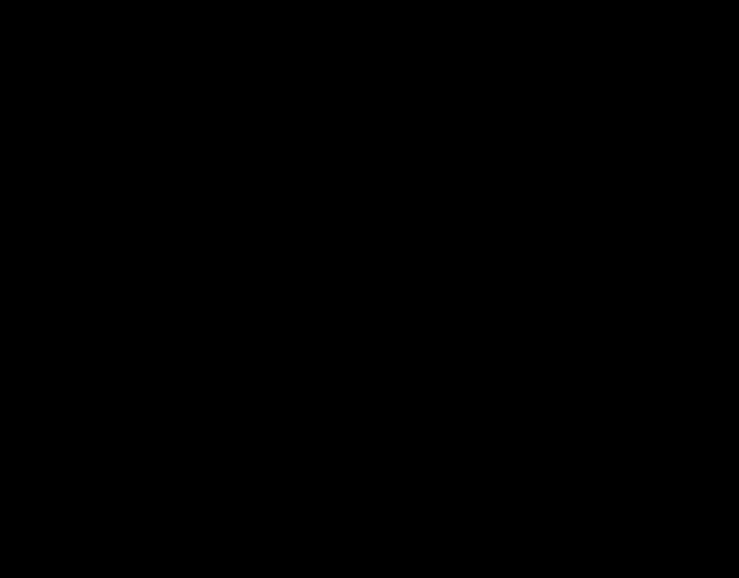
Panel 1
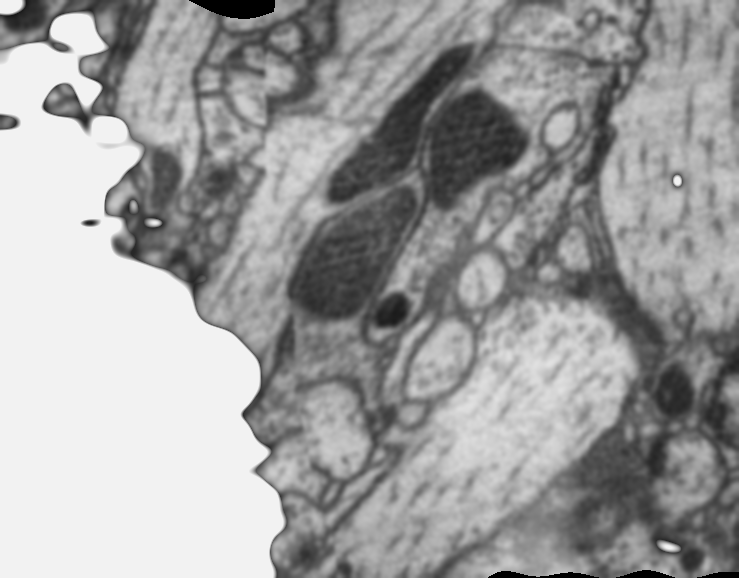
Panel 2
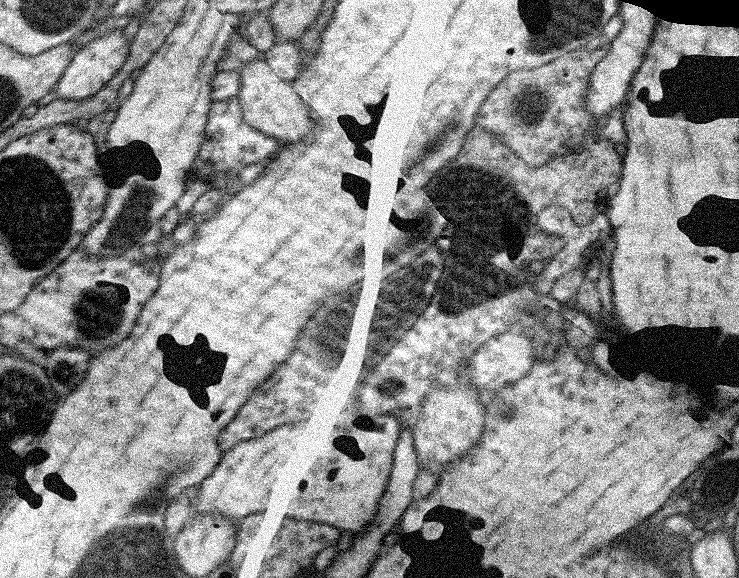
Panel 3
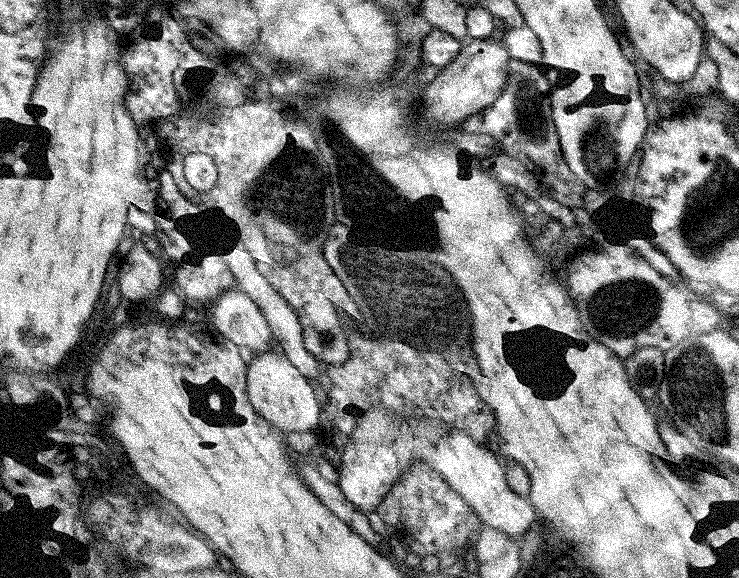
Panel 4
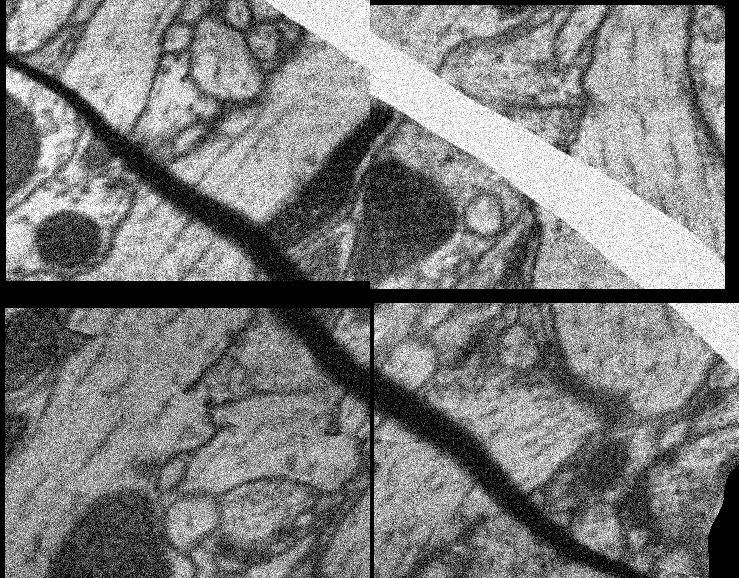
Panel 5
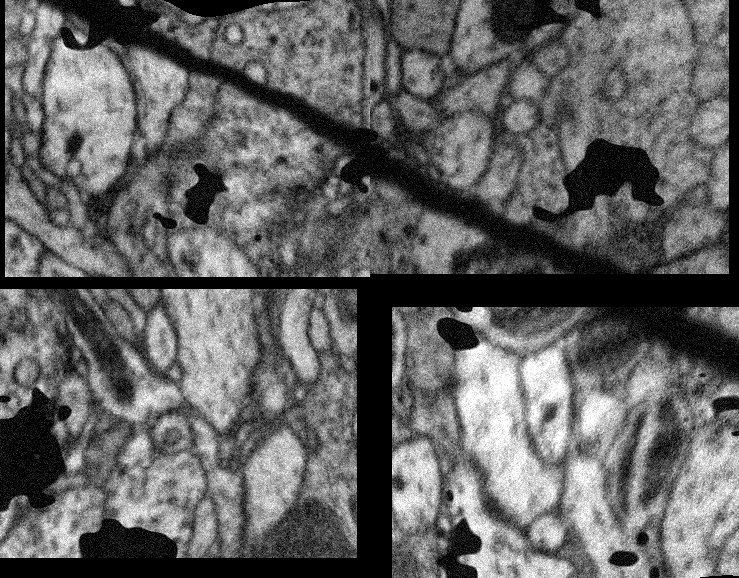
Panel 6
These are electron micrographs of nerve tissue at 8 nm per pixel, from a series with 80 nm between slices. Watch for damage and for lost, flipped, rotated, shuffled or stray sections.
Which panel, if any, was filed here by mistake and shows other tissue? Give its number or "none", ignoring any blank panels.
6

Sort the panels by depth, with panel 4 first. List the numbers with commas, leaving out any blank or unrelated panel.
4, 2, 5, 3

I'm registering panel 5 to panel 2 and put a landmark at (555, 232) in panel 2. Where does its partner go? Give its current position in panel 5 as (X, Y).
(499, 332)

